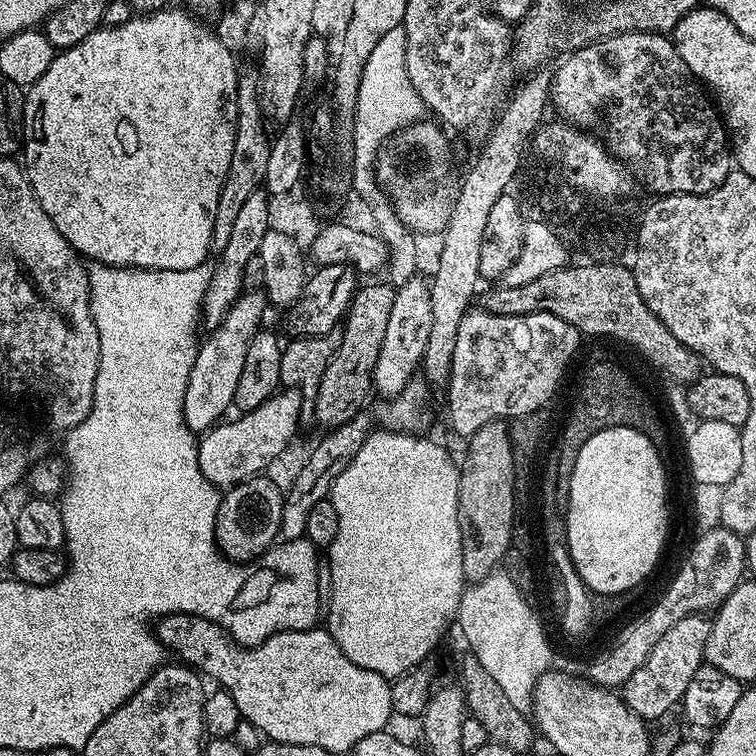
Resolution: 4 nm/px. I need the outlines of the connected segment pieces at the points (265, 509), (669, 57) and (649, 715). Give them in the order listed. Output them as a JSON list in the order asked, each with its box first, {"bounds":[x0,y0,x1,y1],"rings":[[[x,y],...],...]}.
[{"bounds":[216,474,284,562],"rings":[[[261,474],[258,476],[252,476],[249,480],[244,480],[241,484],[233,484],[231,488],[227,489],[223,493],[220,505],[218,506],[218,514],[216,515],[216,545],[222,549],[225,556],[230,560],[237,562],[251,562],[258,557],[264,555],[269,548],[273,547],[277,543],[278,537],[280,536],[280,523],[282,522],[282,510],[284,509],[284,492],[282,488],[279,488],[272,480],[267,480],[267,475]]]},{"bounds":[550,32,734,197],"rings":[[[627,32],[626,34],[614,34],[605,40],[594,40],[585,42],[580,48],[569,51],[569,56],[561,62],[550,76],[550,104],[553,109],[557,108],[559,115],[569,124],[574,124],[578,128],[585,130],[595,129],[595,124],[604,116],[604,133],[602,139],[609,152],[628,169],[633,181],[637,185],[645,184],[650,191],[656,192],[657,197],[661,196],[681,196],[690,194],[691,196],[701,196],[719,186],[728,175],[734,171],[734,157],[730,151],[730,141],[725,129],[723,119],[714,107],[713,101],[706,95],[705,89],[701,87],[692,71],[682,62],[675,44],[665,33],[662,32]]]},{"bounds":[622,615,712,722],"rings":[[[687,615],[682,622],[674,622],[662,638],[658,638],[658,646],[650,650],[646,662],[630,674],[630,678],[622,685],[622,698],[634,714],[638,714],[645,722],[653,722],[664,716],[672,707],[679,705],[686,694],[686,686],[690,686],[690,678],[705,663],[704,651],[712,629],[711,619],[707,615]]]}]

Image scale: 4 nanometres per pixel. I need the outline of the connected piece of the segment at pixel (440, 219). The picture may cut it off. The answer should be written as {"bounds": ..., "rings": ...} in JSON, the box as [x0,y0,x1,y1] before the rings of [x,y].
{"bounds":[376,118,458,234],"rings":[[[425,118],[395,132],[379,150],[376,183],[384,189],[396,217],[413,234],[440,234],[450,222],[458,191],[458,172],[456,176],[452,169],[452,148],[447,134],[435,119]]]}

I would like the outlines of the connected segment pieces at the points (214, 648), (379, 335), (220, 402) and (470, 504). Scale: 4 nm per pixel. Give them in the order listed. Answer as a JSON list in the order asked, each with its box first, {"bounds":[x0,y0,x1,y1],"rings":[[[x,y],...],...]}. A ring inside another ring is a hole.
[{"bounds":[154,612,394,754],"rings":[[[175,612],[169,616],[161,616],[155,621],[154,631],[156,639],[164,645],[169,653],[177,652],[179,659],[185,665],[191,666],[195,671],[203,674],[209,681],[217,680],[219,687],[230,694],[230,698],[234,698],[234,702],[238,702],[238,710],[241,717],[245,721],[248,720],[260,732],[265,732],[269,741],[278,744],[301,744],[302,746],[322,746],[322,750],[326,750],[330,754],[336,752],[351,753],[358,742],[362,742],[362,738],[370,738],[370,734],[375,732],[383,732],[389,727],[388,719],[394,716],[391,702],[392,684],[382,674],[374,674],[374,670],[364,670],[358,666],[354,666],[354,662],[350,662],[350,658],[346,658],[346,654],[342,654],[342,650],[338,646],[338,642],[334,642],[334,638],[328,633],[327,627],[317,626],[308,628],[305,632],[279,632],[270,638],[266,638],[260,644],[245,646],[239,644],[237,640],[233,640],[231,634],[222,626],[218,626],[214,622],[210,622],[201,616],[191,616],[185,612]]]},{"bounds":[314,283,396,430],"rings":[[[361,283],[352,299],[352,307],[342,324],[338,350],[334,358],[330,358],[330,366],[326,366],[326,374],[322,374],[322,382],[314,393],[316,420],[325,424],[328,430],[353,423],[363,410],[368,395],[373,395],[374,366],[378,362],[378,350],[382,350],[382,338],[386,338],[386,325],[390,322],[390,310],[394,310],[396,297],[396,288],[388,284]]]},{"bounds":[184,291,269,434],"rings":[[[245,291],[236,299],[234,306],[222,318],[220,325],[211,329],[207,333],[208,337],[203,337],[202,343],[196,349],[194,366],[190,366],[190,382],[186,382],[186,398],[184,399],[184,421],[192,432],[203,434],[210,428],[215,428],[217,424],[225,419],[224,411],[233,407],[236,391],[238,390],[238,378],[242,375],[242,365],[246,362],[246,350],[250,350],[250,342],[256,337],[257,332],[261,331],[262,324],[260,319],[264,316],[264,308],[269,307],[268,298],[263,291]]]},{"bounds":[458,421,516,582],"rings":[[[490,421],[477,430],[467,444],[468,464],[459,465],[458,514],[462,533],[464,579],[475,582],[497,571],[509,555],[515,522],[516,476],[507,423]]]}]

